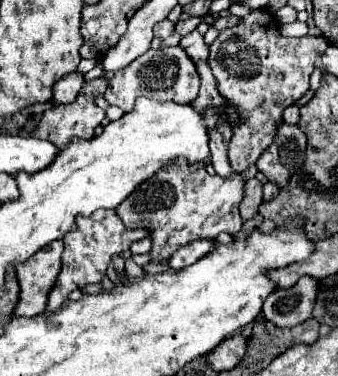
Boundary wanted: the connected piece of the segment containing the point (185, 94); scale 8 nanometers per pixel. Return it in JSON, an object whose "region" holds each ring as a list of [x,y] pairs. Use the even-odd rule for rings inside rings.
{"region":[[[172,46],[164,50],[148,50],[146,54],[136,58],[132,64],[128,64],[124,70],[116,72],[108,84],[108,90],[104,92],[104,98],[108,104],[128,112],[132,110],[134,100],[138,96],[190,104],[198,96],[198,88],[200,88],[200,76],[196,72],[194,62],[188,58],[188,54],[184,54],[180,46]]]}

